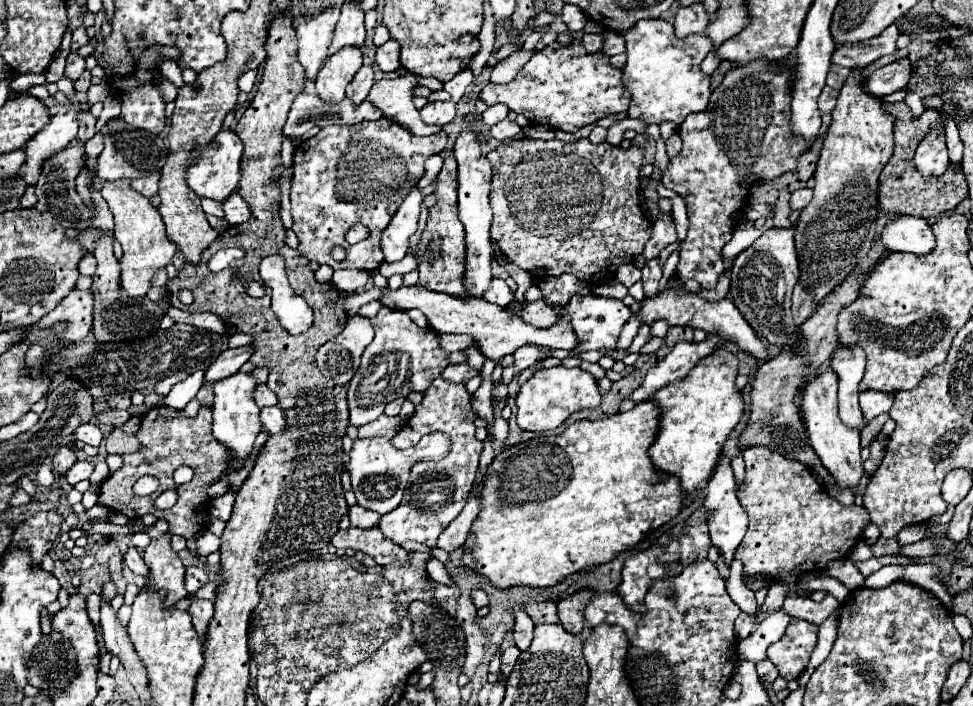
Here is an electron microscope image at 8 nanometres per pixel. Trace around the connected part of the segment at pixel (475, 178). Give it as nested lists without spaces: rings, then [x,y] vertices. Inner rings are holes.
[[[462,131],[454,145],[454,157],[458,161],[458,217],[466,227],[466,271],[464,287],[472,297],[484,297],[492,279],[492,239],[490,239],[490,177],[492,167],[486,155],[480,153],[480,143],[472,131]]]

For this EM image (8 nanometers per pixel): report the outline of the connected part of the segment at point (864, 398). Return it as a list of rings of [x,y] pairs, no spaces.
[[[863,391],[859,394],[859,404],[864,419],[869,423],[874,417],[888,412],[894,402],[894,394],[880,391]]]

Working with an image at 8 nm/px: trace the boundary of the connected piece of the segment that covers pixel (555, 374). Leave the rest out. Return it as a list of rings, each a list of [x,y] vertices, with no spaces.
[[[550,367],[536,371],[518,391],[518,425],[526,431],[548,431],[556,429],[570,413],[578,409],[594,409],[600,405],[600,391],[596,379],[580,367]]]

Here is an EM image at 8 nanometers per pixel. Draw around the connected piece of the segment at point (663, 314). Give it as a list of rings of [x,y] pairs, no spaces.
[[[670,281],[660,295],[642,301],[640,313],[638,315],[632,315],[630,321],[626,323],[626,327],[622,329],[622,335],[618,339],[618,349],[628,349],[630,343],[632,343],[632,339],[634,339],[634,335],[638,333],[638,327],[642,323],[652,323],[656,319],[666,319],[668,325],[688,325],[692,329],[702,329],[702,331],[706,331],[710,335],[716,335],[716,337],[720,337],[724,341],[732,341],[734,345],[740,347],[740,351],[752,355],[758,361],[768,361],[770,359],[770,353],[768,353],[766,343],[760,337],[756,337],[754,329],[746,323],[746,319],[736,309],[736,305],[732,303],[732,299],[722,299],[722,301],[716,301],[716,303],[704,301],[698,295],[690,295],[682,287],[682,281]]]

